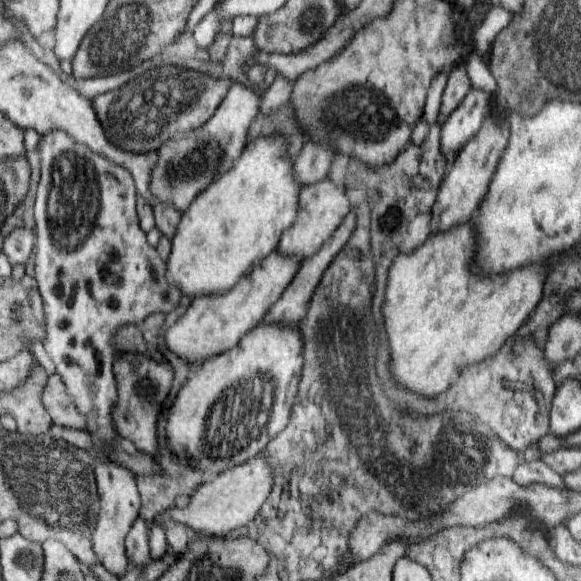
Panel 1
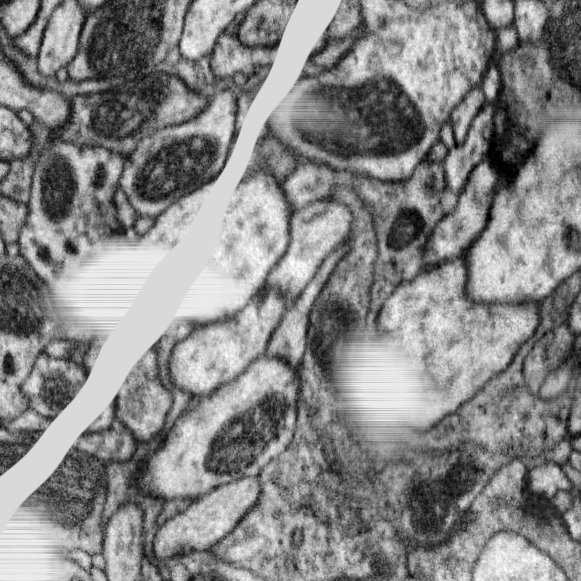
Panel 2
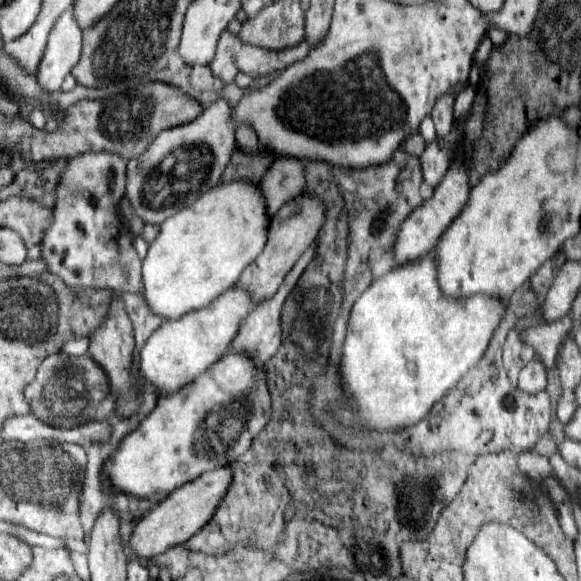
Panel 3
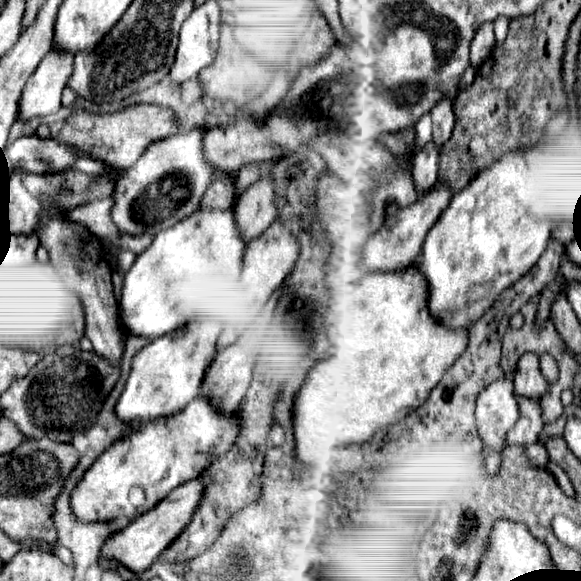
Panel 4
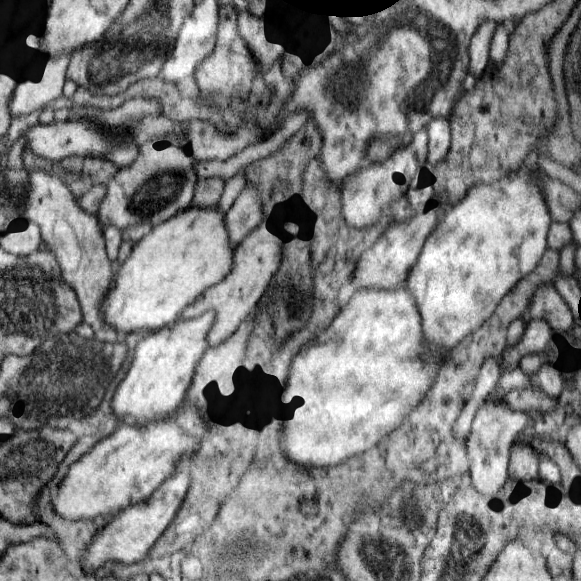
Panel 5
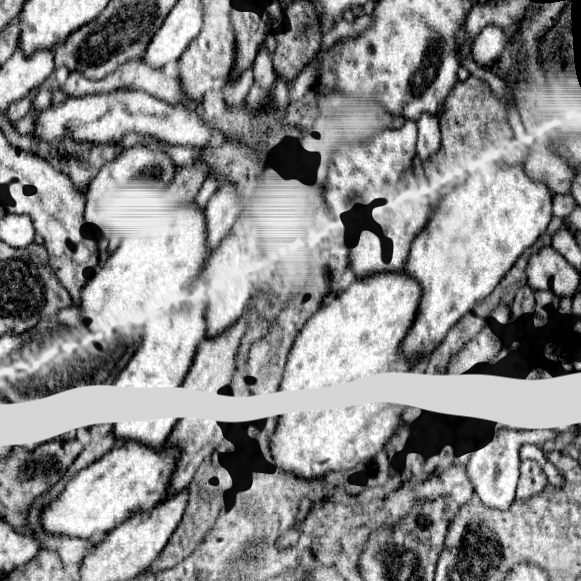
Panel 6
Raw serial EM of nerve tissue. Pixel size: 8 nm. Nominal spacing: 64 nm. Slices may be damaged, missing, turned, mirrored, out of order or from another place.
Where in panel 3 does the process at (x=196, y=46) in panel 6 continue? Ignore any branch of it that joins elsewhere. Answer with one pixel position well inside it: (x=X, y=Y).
(x=233, y=57)

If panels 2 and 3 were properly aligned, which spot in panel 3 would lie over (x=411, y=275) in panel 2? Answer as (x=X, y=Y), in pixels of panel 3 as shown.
(x=393, y=264)

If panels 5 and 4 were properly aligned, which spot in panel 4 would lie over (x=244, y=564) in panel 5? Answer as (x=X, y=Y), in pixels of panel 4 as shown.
(x=244, y=574)

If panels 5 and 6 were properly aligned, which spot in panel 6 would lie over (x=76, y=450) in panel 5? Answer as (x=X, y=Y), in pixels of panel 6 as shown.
(x=85, y=463)

